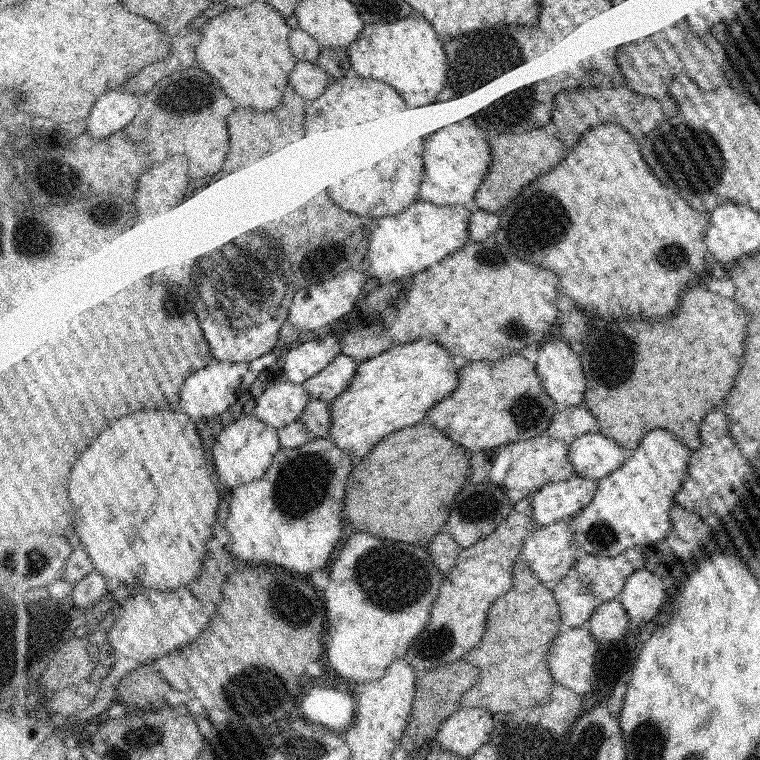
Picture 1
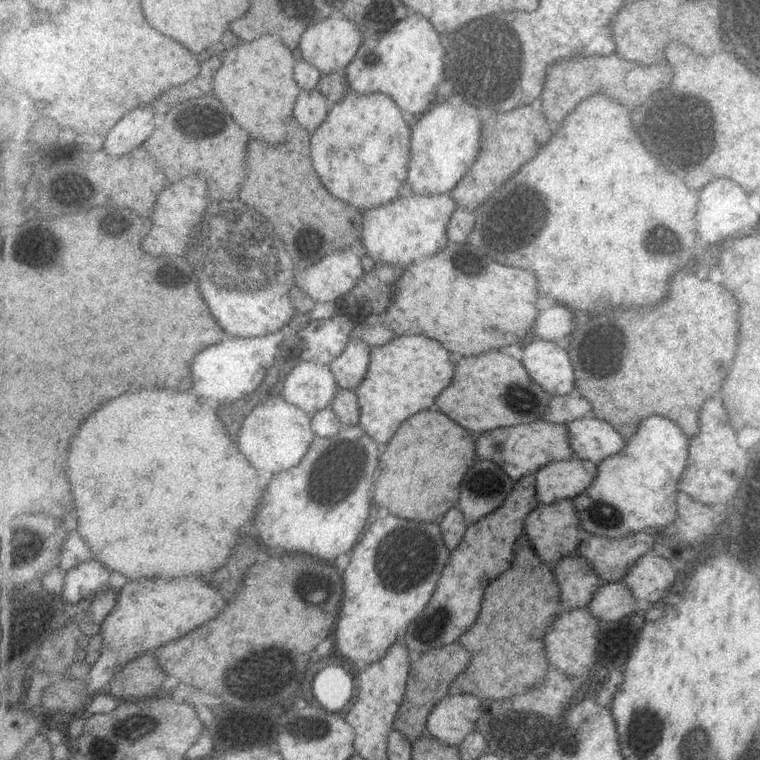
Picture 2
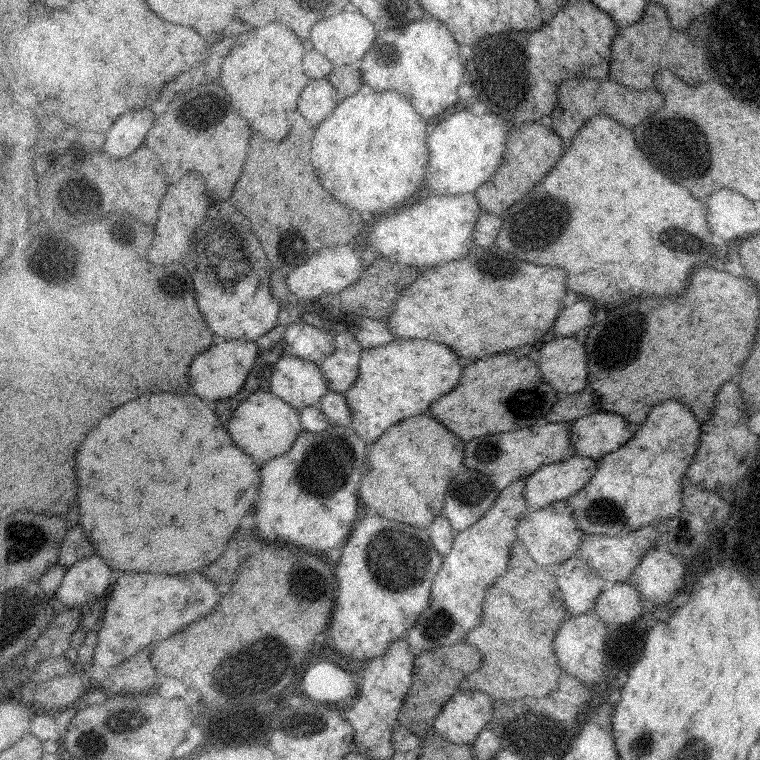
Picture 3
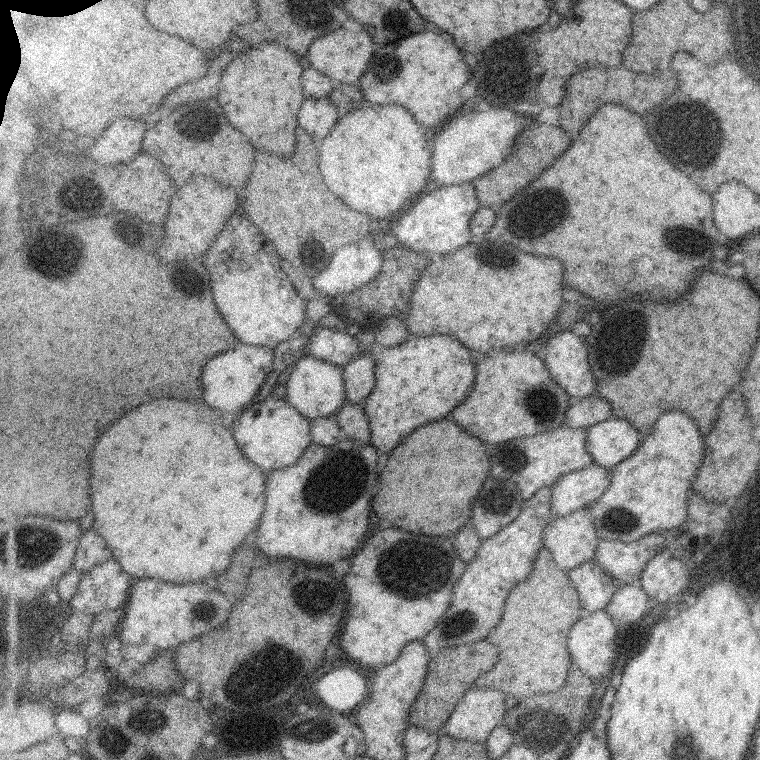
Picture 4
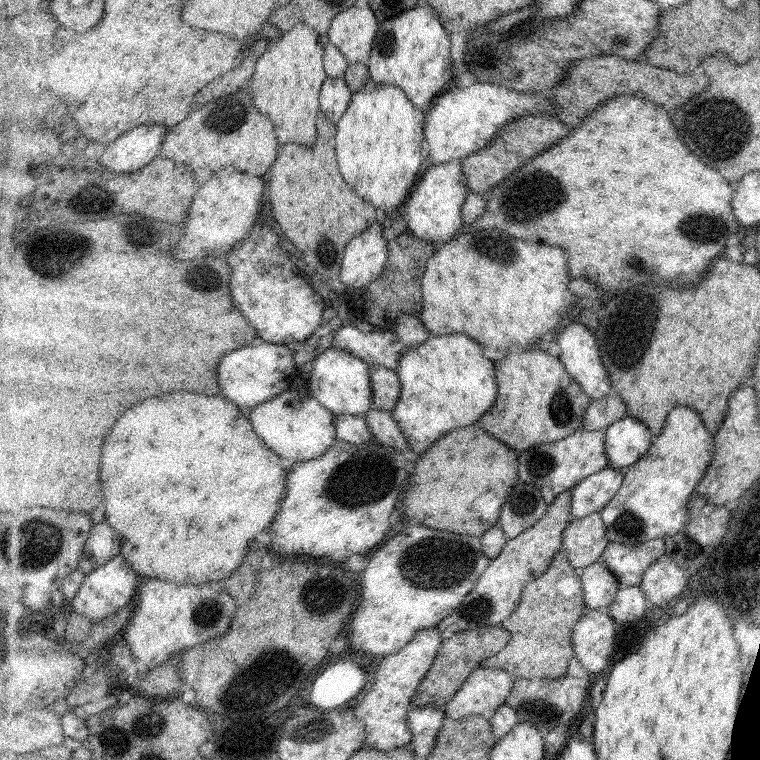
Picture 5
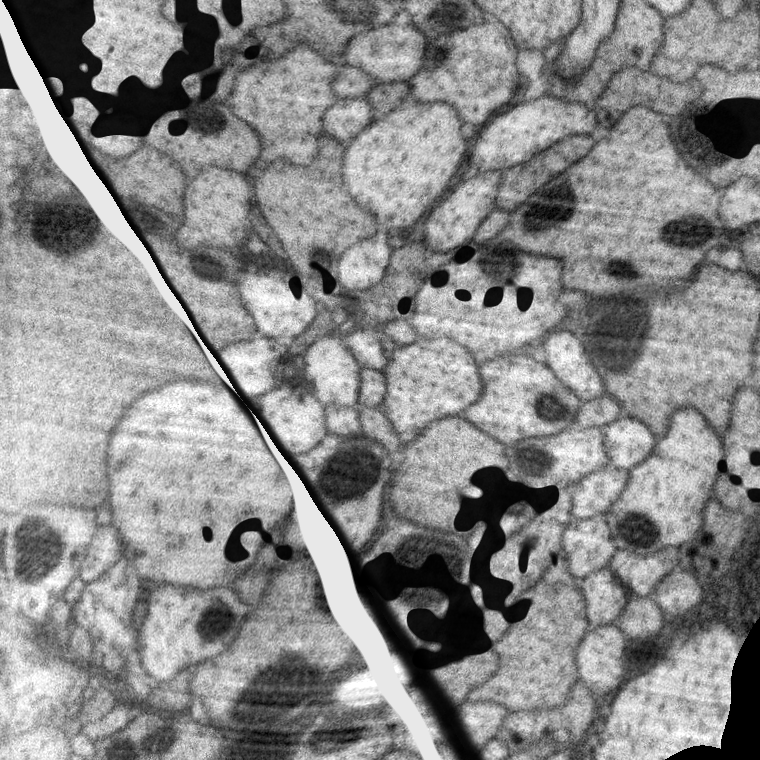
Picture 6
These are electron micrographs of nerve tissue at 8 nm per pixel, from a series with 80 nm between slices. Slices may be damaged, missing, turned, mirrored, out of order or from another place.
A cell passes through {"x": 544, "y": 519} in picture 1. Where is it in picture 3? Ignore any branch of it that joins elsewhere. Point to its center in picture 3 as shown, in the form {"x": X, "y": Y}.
{"x": 557, "y": 482}

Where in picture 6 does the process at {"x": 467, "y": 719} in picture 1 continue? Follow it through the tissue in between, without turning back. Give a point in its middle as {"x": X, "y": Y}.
{"x": 476, "y": 724}

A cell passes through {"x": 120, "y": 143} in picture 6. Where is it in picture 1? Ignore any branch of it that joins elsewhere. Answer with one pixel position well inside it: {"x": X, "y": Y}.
{"x": 115, "y": 111}

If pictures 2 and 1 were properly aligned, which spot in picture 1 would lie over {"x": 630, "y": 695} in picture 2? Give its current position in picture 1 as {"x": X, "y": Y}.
{"x": 631, "y": 716}

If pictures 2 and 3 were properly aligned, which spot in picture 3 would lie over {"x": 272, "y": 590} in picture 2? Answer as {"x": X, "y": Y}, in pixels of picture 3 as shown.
{"x": 258, "y": 581}

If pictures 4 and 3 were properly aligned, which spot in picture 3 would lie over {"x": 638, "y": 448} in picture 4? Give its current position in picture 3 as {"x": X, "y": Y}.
{"x": 637, "y": 438}

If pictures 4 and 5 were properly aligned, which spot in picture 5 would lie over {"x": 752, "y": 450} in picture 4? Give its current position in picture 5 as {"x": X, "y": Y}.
{"x": 751, "y": 450}

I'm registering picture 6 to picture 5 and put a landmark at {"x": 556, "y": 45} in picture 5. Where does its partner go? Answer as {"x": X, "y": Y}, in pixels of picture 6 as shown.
{"x": 596, "y": 59}

